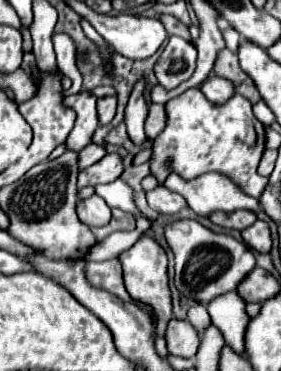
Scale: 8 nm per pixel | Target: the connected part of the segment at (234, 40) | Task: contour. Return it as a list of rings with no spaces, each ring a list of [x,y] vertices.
[[[228,26],[228,28],[224,30],[224,40],[226,40],[226,48],[230,48],[234,54],[238,54],[238,46],[240,46],[240,36],[238,36],[238,32]]]

